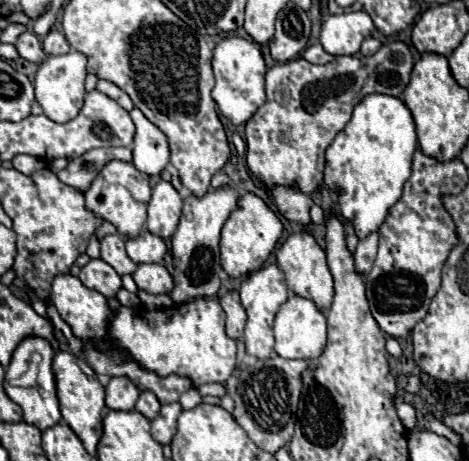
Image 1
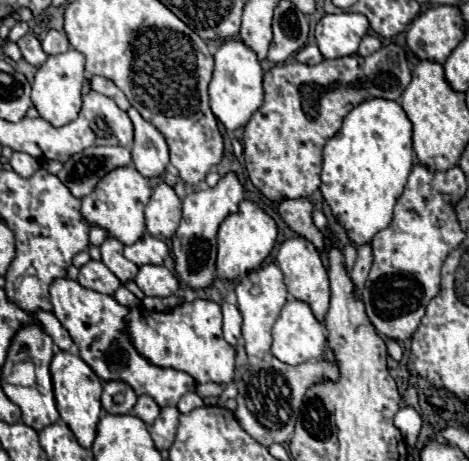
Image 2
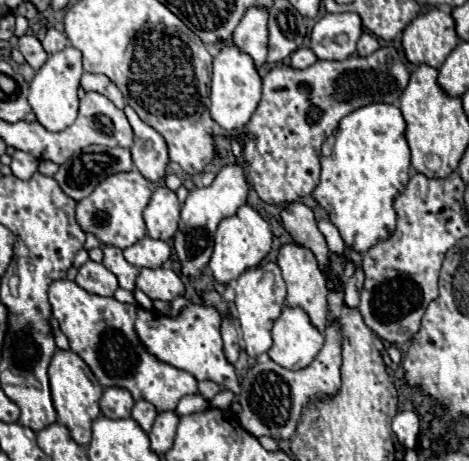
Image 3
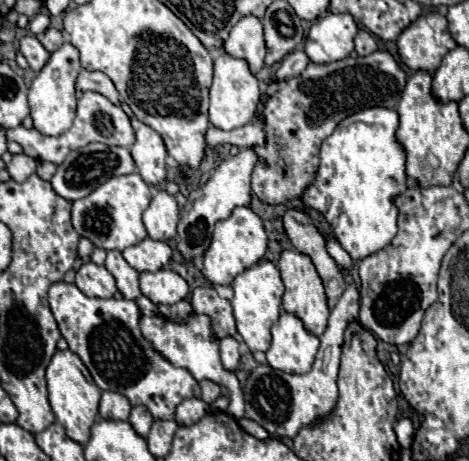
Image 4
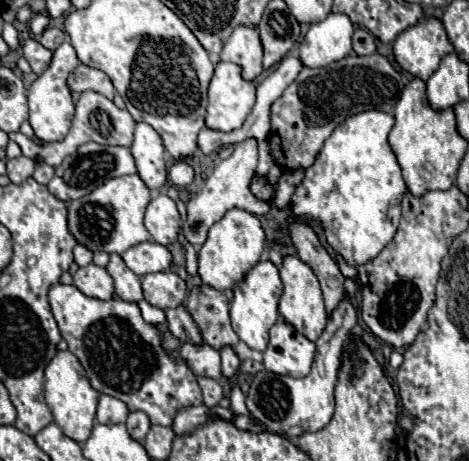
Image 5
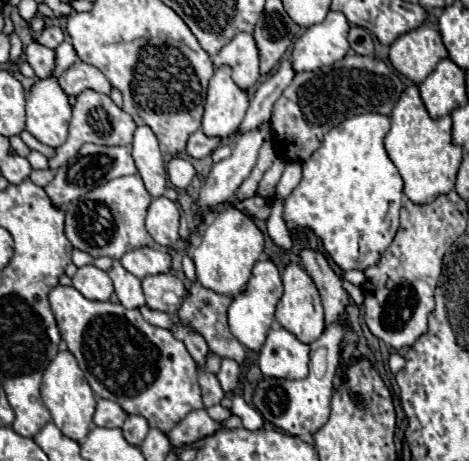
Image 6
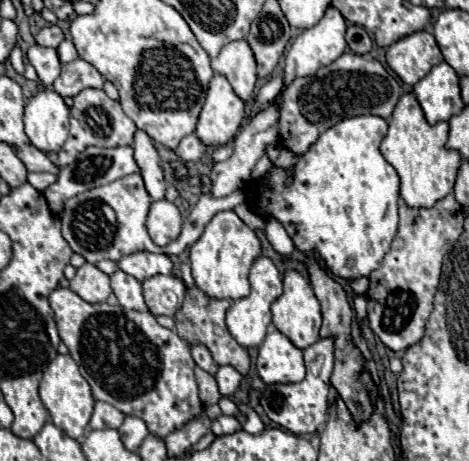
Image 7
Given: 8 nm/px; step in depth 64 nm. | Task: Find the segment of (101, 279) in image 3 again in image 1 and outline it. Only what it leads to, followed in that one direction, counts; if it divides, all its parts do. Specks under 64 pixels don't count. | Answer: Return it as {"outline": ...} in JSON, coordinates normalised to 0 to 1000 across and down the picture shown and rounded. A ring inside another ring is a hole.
{"outline":[[[192,564],[175,586],[171,586],[171,612],[183,625],[209,629],[226,646],[243,646],[247,633],[260,625],[256,599],[243,590],[239,577],[230,577],[222,564]]]}

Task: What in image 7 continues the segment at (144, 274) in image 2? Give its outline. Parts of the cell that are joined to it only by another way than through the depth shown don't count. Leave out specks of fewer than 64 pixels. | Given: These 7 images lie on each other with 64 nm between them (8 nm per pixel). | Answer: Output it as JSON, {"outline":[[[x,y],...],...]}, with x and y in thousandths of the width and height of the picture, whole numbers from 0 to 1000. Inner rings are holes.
{"outline":[[[324,599],[303,612],[307,651],[328,685],[371,685],[397,642],[397,620],[375,599]]]}

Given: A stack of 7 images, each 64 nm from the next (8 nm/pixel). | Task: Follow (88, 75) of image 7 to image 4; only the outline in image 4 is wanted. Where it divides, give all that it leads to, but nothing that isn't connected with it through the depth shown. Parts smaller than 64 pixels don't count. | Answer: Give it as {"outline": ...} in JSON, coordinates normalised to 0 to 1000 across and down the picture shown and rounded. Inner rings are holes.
{"outline":[[[175,148],[162,169],[162,195],[175,195],[175,200],[200,195],[200,200],[226,208],[235,221],[252,226],[252,200],[247,200],[239,174],[222,156],[205,156],[205,152],[192,156],[192,152]]]}

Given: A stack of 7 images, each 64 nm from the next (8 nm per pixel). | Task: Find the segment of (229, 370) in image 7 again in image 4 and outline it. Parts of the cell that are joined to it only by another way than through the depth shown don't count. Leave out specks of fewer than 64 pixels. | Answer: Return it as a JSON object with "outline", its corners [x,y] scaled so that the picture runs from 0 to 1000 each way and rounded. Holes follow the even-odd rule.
{"outline":[[[478,733],[469,738],[469,772],[473,772],[473,790],[482,803],[499,807],[503,794],[507,794],[507,781],[512,781],[512,768],[507,768],[507,742],[499,733]]]}

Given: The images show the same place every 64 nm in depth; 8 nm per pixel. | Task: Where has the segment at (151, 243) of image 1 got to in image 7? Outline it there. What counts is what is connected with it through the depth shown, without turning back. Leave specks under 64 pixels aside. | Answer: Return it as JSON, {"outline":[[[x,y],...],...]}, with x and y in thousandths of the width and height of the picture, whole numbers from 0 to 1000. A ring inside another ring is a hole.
{"outline":[[[320,547],[273,551],[252,568],[252,581],[299,612],[333,594],[367,594],[362,560],[354,551],[320,551]]]}

